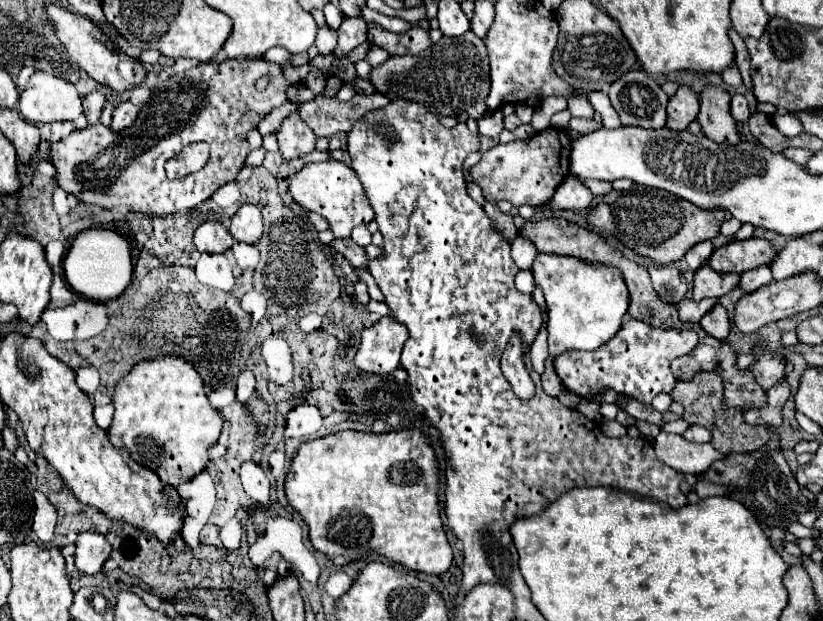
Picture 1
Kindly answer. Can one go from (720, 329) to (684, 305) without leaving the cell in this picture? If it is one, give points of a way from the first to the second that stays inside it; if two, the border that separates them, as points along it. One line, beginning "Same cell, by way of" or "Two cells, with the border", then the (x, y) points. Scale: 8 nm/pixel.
Two cells, with the border (699, 323), (703, 319), (703, 316), (705, 316), (705, 314), (708, 314), (719, 303)

